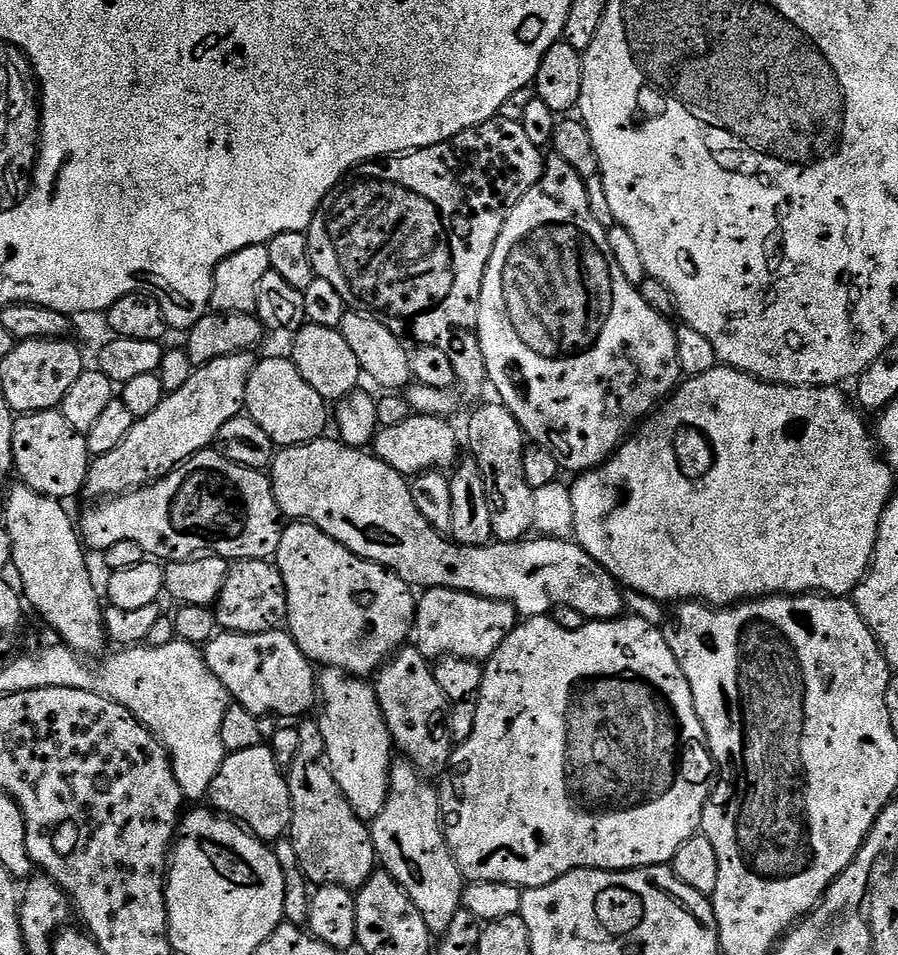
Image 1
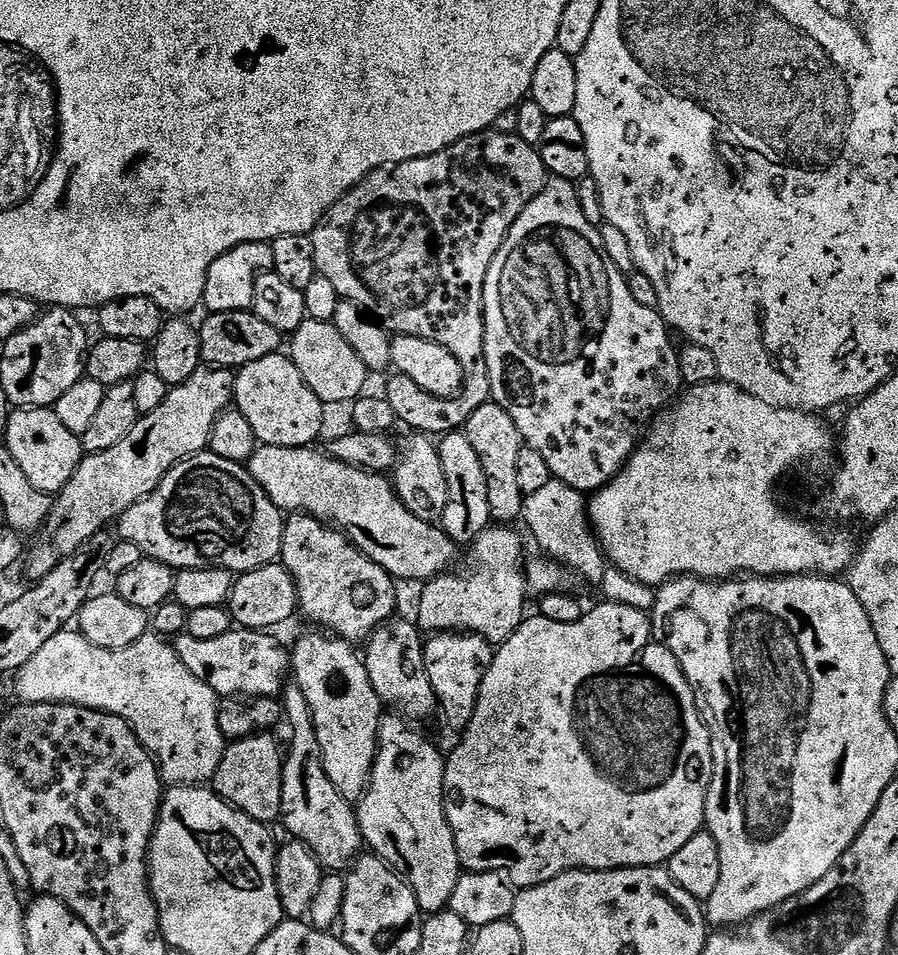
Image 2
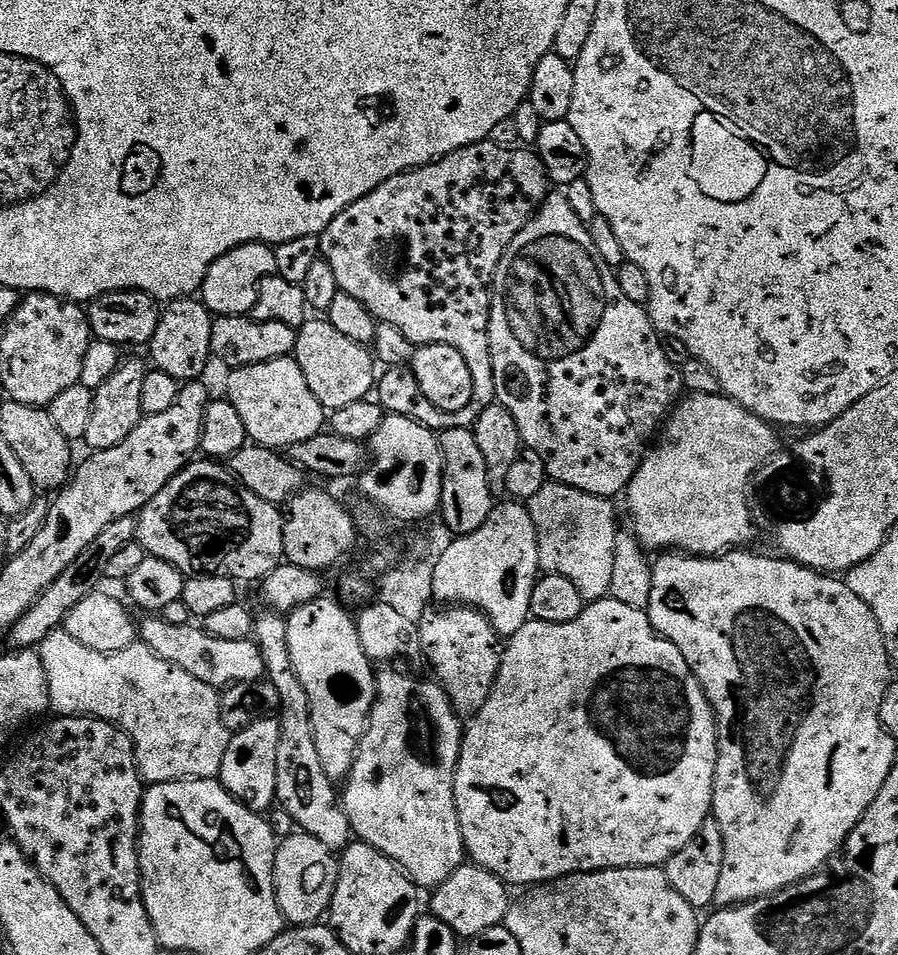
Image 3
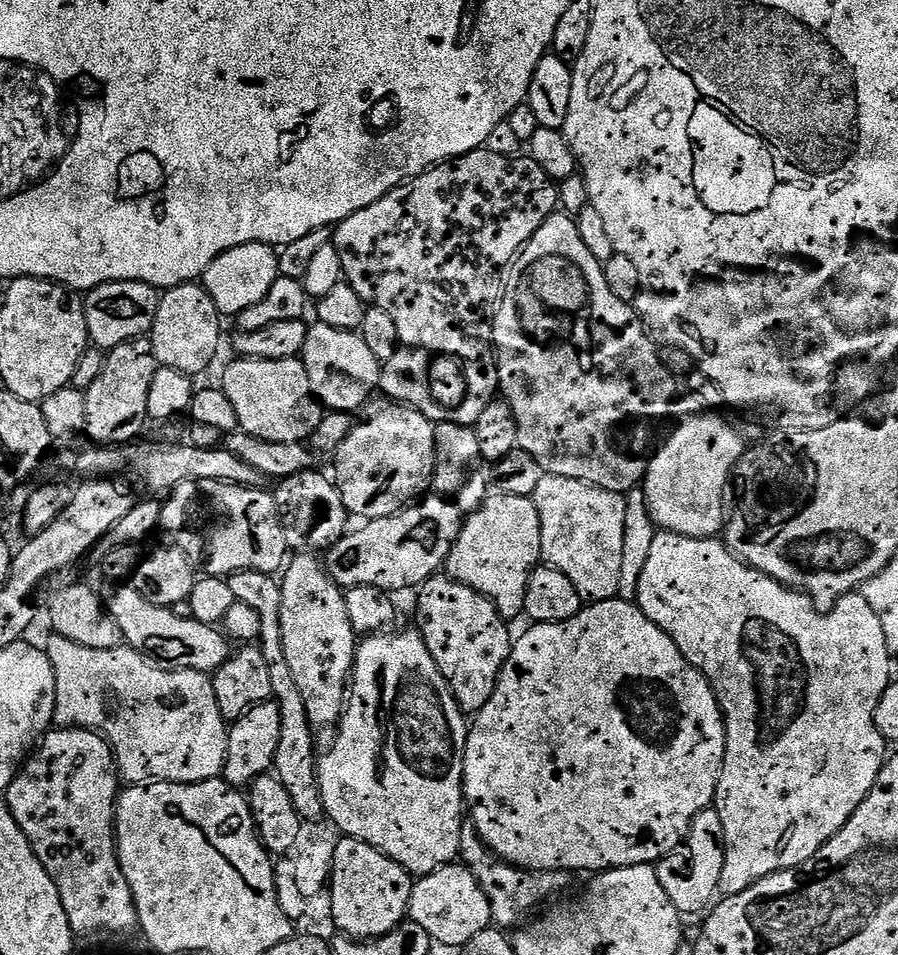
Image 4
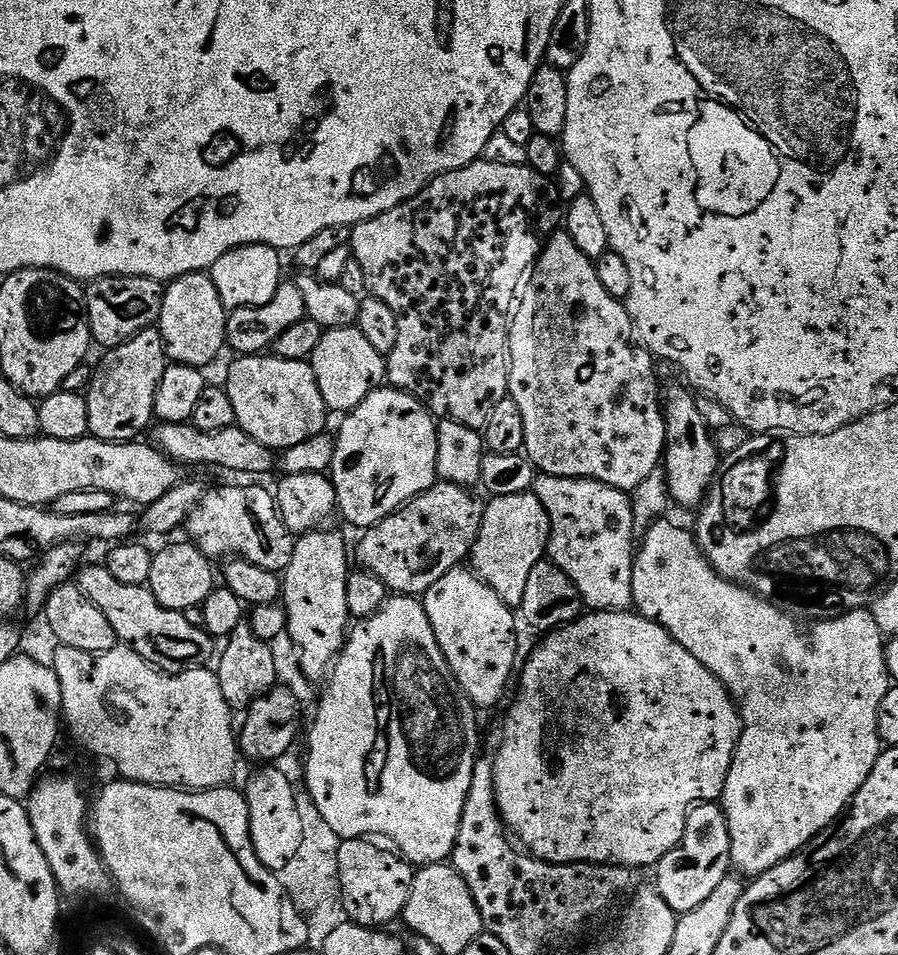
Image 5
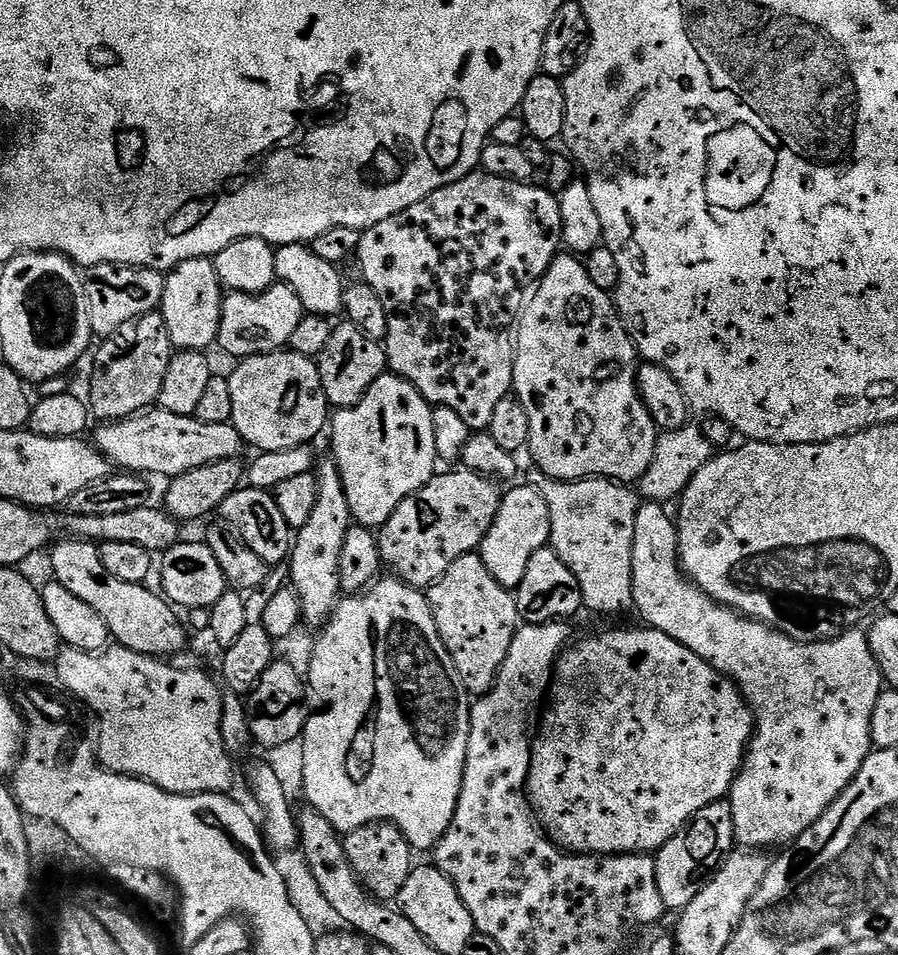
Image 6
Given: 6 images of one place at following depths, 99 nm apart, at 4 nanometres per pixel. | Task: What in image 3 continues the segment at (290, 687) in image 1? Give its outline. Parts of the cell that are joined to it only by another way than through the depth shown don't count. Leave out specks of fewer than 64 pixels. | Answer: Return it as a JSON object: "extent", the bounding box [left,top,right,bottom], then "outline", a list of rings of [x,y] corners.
{"extent":[138,618,265,690],"outline":[[[148,618],[138,628],[139,639],[158,658],[186,670],[186,674],[194,674],[198,682],[206,682],[211,688],[223,690],[233,684],[249,684],[265,675],[264,663],[260,647],[255,639],[242,642],[225,642],[223,638],[214,638],[203,627],[194,628],[191,623],[172,625],[163,618]]]}

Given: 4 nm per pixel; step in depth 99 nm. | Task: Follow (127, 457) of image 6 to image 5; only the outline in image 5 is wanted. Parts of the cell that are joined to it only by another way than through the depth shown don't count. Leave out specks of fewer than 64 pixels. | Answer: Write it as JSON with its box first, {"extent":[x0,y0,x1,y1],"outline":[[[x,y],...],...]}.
{"extent":[154,422,274,476],"outline":[[[191,422],[187,424],[161,423],[159,427],[156,440],[154,439],[155,447],[181,466],[209,464],[212,468],[225,468],[228,472],[241,472],[244,476],[264,476],[271,468],[274,468],[273,449],[262,446],[258,438],[250,438],[250,434],[243,432],[239,426],[213,432],[198,430]]]}

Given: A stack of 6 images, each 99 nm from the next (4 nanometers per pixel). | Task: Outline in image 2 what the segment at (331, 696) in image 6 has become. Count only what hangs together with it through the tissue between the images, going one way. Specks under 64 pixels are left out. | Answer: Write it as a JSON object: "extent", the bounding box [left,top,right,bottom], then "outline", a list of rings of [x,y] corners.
{"extent":[356,714,462,913],"outline":[[[388,714],[380,721],[380,737],[376,747],[376,761],[368,780],[368,791],[358,802],[356,821],[360,824],[363,843],[384,860],[414,890],[421,913],[443,912],[448,908],[462,875],[458,846],[444,809],[445,753],[439,752],[407,719]]]}

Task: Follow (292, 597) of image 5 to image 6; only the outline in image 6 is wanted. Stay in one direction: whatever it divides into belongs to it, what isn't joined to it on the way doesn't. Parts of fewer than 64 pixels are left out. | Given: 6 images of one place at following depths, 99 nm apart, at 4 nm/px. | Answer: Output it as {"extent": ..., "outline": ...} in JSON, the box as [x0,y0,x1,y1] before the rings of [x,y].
{"extent":[290,459,353,626],"outline":[[[321,459],[315,469],[318,482],[318,502],[310,514],[310,522],[295,533],[290,557],[290,587],[300,599],[300,615],[303,623],[323,626],[332,617],[332,612],[341,599],[340,579],[338,578],[338,558],[342,558],[342,542],[353,527],[350,502],[346,502],[346,490],[335,460]]]}

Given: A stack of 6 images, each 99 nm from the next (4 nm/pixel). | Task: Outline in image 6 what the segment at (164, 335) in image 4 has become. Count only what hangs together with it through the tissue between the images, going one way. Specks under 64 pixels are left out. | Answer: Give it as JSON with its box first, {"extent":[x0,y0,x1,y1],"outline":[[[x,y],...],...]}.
{"extent":[159,259,225,352],"outline":[[[211,259],[187,260],[167,273],[159,313],[164,317],[173,349],[204,352],[220,339],[220,319],[225,293],[220,287],[215,263]]]}

